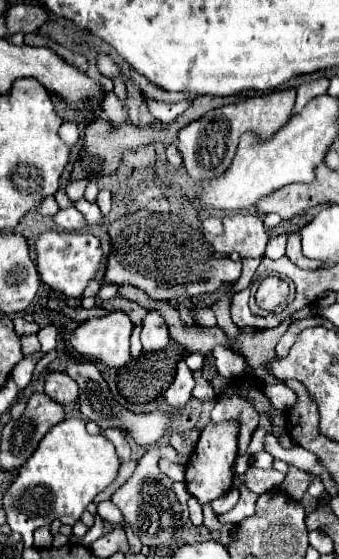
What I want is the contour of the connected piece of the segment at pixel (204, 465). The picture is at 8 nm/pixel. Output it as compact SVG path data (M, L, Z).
M208 421L200 431L200 441L186 465L186 481L184 481L190 495L194 495L200 505L212 503L214 499L230 491L234 481L234 461L238 455L238 431L240 431L238 421L224 421L224 423Z

